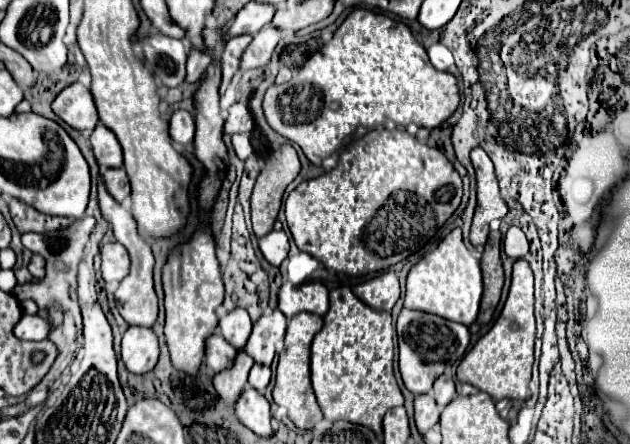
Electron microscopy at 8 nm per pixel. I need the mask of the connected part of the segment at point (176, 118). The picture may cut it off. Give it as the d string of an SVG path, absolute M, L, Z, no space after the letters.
M178 109L178 111L172 113L172 117L170 117L170 137L176 143L190 145L194 141L194 131L196 131L196 121L194 121L192 113L188 113L184 109Z

